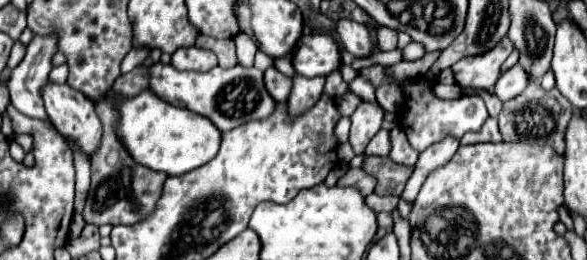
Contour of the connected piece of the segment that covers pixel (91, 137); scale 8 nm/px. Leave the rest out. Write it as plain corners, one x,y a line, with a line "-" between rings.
47,81
43,85
41,97
45,103
45,111
51,119
51,123
55,125
55,129
61,135
71,137
87,155
93,155
93,151
99,147
99,141
101,141
101,121
95,113
93,101
89,101
81,91
69,87
67,83
51,83
51,81

